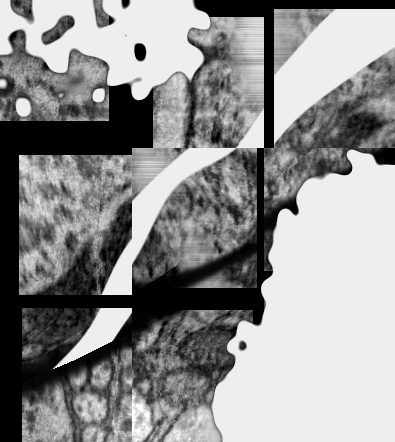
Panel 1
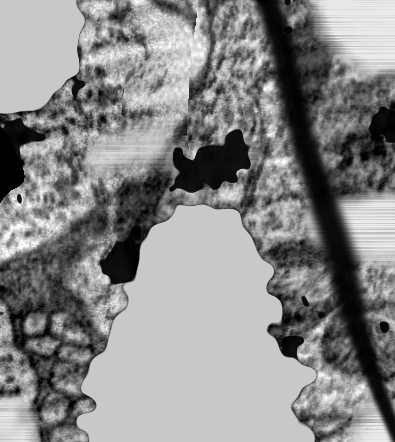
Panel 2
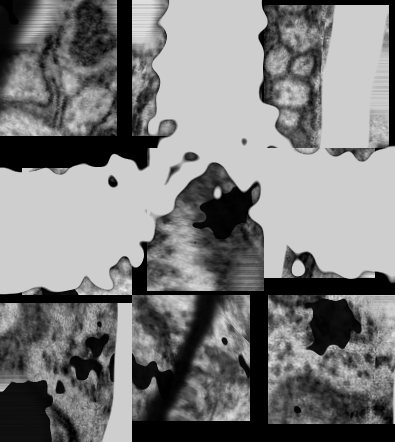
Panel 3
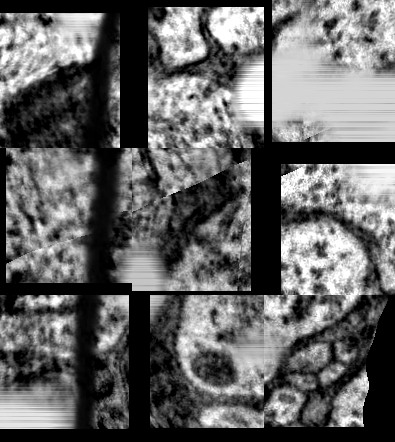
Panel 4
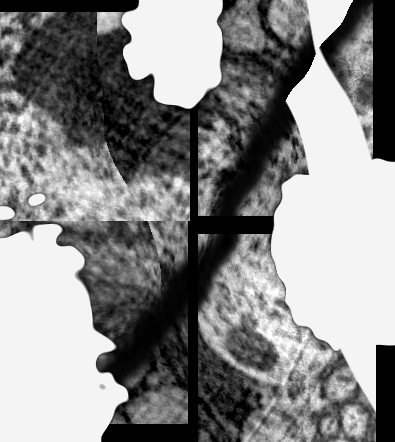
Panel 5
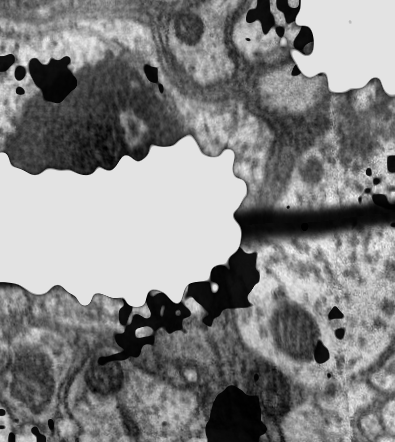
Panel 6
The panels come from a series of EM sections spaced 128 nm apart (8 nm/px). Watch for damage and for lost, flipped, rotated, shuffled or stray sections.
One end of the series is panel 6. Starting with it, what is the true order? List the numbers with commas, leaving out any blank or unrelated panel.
6, 5, 4, 3, 2, 1

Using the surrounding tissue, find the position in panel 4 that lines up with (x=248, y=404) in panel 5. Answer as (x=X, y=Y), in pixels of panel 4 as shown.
(x=199, y=423)

